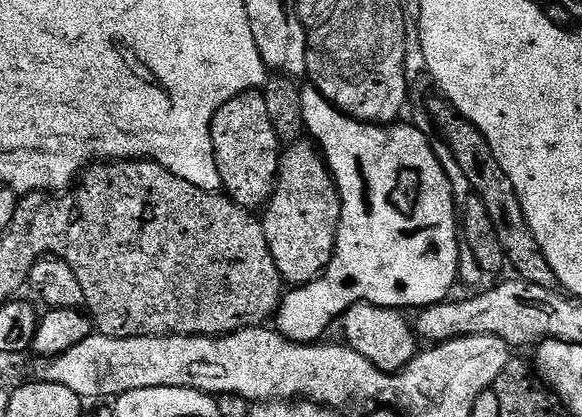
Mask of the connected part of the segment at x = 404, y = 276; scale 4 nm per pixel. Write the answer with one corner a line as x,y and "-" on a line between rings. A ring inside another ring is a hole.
313,86
303,87
301,91
300,101
303,102
305,131
308,133
309,139
316,145
318,151
322,153
322,157
326,159
326,164
330,167
330,173
332,173
334,180
338,184
338,193
342,199
342,217
340,218
332,262
326,267
319,280
314,280
310,284
300,284
291,287
283,295
282,303
278,305
276,313
276,321
278,320
276,331
292,344
313,344
321,341
325,337
322,335
329,330
330,323
334,319
335,323
354,304
375,304
381,308
396,308
399,310
407,310
406,308
421,310
430,307
432,304
443,303
453,293
450,291
453,290
454,284
456,286
459,283
460,208
454,201
452,186
449,185
448,175
446,175
441,166
439,153
436,148
430,145
428,138
430,136
410,122
408,124
402,124
403,122
366,124
363,120
353,120
351,116
344,115
340,109
332,106
332,102
328,102
328,98
324,98
324,94
320,94
320,90
316,90

